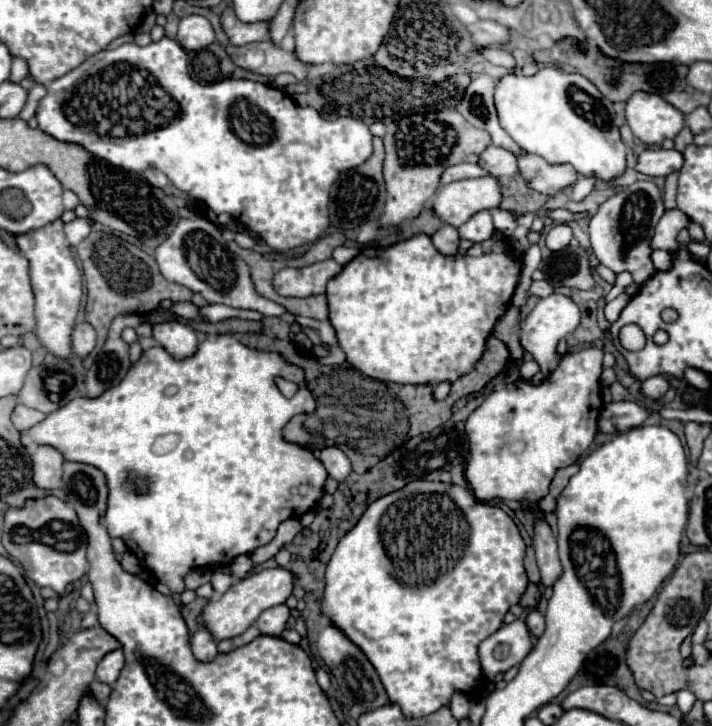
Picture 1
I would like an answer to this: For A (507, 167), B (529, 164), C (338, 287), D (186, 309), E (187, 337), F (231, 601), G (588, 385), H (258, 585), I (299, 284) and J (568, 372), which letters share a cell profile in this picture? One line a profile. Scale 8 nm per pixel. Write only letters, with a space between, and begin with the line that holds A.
A
B
C
D
E
F H
G J
I

